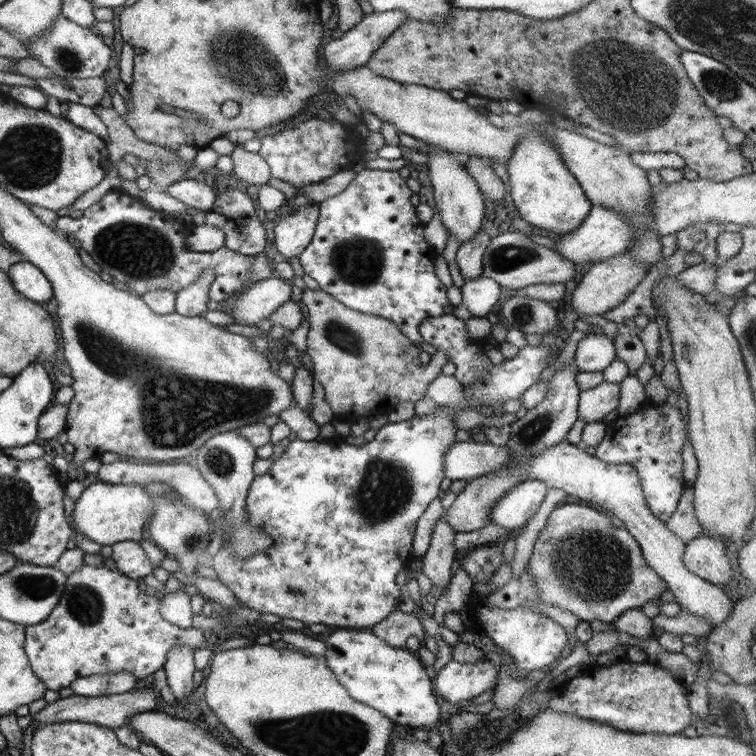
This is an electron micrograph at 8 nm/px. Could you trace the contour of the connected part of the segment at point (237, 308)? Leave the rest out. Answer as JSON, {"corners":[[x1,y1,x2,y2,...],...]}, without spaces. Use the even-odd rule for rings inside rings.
{"corners":[[270,276,252,283,233,303,226,303,225,312,234,318,235,324,250,326,251,324,258,324,263,318,268,319,284,302,290,301,291,296,292,291,288,281]]}

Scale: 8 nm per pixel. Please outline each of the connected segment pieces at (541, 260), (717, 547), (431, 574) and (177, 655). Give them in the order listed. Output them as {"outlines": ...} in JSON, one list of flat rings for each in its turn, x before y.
{"outlines":[[[500,232,498,236,491,238,488,248,484,251,482,276,495,280,504,288,518,291,533,284,570,282,575,277,574,266,573,262,562,258,554,250,534,244,524,234]],[[694,538,686,544,683,561,690,572,713,585,726,587,734,576,726,546,718,538]],[[440,515,433,526,432,542,423,557,423,572,435,585,440,585,445,592,456,567,454,560,454,535,453,526,448,524,446,517]],[[187,644,172,648,167,654,166,664,163,666,168,680,168,687,177,700,184,700,194,694,193,674,194,649]]]}

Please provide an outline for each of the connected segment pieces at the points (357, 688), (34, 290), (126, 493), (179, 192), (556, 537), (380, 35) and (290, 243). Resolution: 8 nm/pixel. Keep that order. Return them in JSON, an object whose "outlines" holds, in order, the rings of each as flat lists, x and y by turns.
{"outlines":[[[340,629,330,634,325,640,327,665,334,677,344,686,345,691,362,704,367,704,378,710,394,723,417,728,433,729,437,726,440,716,440,706,434,695,432,680,427,676,425,665,415,652,407,648,390,646,384,639,373,632,358,629]],[[26,260,11,264,7,270,13,287,28,300,41,303,53,297,53,288,45,274]],[[102,481,93,483,86,487,80,494,80,497,74,504,74,510,72,510,70,526,73,533,78,530,78,533,84,535,88,540,96,542,102,547,108,545,112,546,118,542,125,542,126,540,132,540,134,542,141,541,141,530,144,528,144,524,148,522,148,518,153,513,153,502,147,495,145,486,142,485,126,485,126,484,110,484]],[[180,179,166,190,172,198,197,210,209,211,216,201,216,192,210,184,196,179]],[[568,503,556,507,549,515,547,523,538,535,531,559,525,571,530,573,541,590,539,602,559,606,572,612,582,620,596,619,613,624,628,609,639,609,643,604,657,601,661,592,667,589,663,582,648,565,642,555,638,542,622,527,610,528,602,535,602,510]],[[394,9,388,12,377,13,374,11,369,15,365,15,354,28,350,29,339,39,332,39,324,48,324,62,326,66,335,71,342,69,362,68,368,64,370,58,376,50,379,50,386,42,386,39,396,32,399,26,408,19,407,12]],[[318,204,302,205,289,216,279,216,274,227,276,250,288,260,304,252,314,236,320,211]]]}

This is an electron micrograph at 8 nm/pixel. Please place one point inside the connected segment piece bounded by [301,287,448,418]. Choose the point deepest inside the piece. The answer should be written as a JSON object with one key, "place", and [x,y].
{"place":[367,366]}

